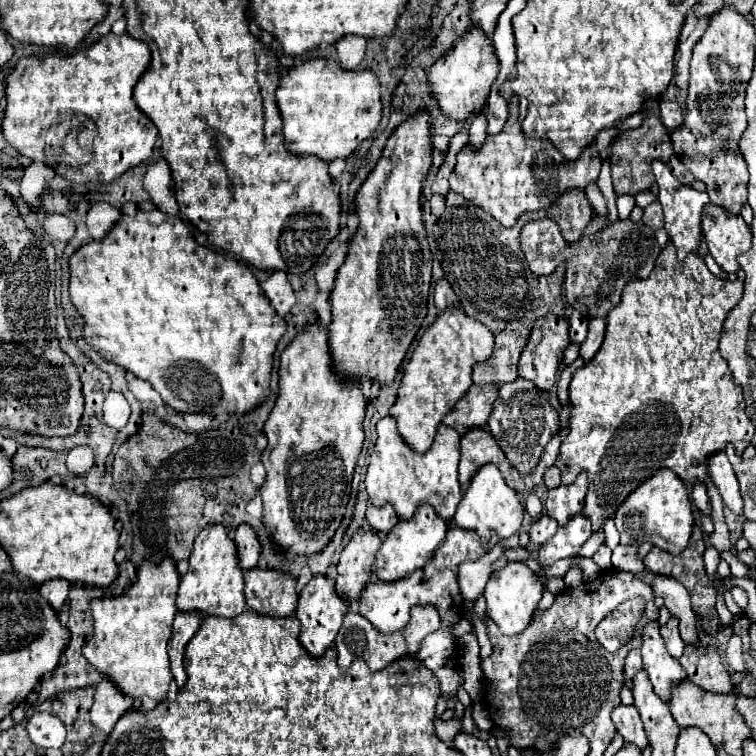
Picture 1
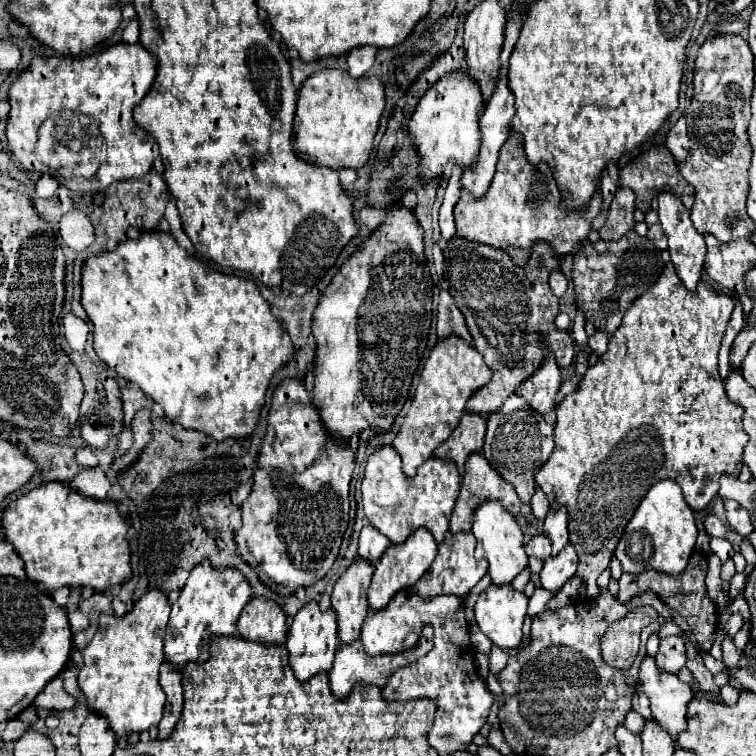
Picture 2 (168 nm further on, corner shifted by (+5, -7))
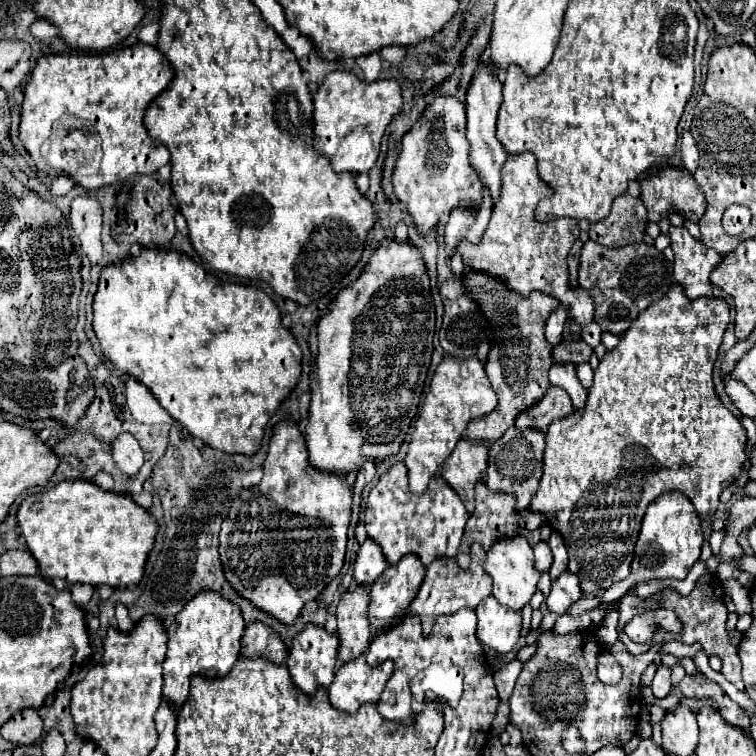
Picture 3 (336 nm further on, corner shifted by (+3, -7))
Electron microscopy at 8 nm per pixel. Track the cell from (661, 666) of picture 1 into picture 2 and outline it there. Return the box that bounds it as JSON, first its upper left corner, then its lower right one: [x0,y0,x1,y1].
[639,657,693,741]

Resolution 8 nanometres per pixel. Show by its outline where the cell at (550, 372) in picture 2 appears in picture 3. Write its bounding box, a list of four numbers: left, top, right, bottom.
[515,385,573,431]

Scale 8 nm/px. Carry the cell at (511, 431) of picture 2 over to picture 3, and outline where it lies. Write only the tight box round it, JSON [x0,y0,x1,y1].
[485,425,545,511]

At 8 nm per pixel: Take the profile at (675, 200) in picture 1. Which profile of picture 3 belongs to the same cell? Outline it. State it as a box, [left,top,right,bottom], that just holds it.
[671,225,721,299]

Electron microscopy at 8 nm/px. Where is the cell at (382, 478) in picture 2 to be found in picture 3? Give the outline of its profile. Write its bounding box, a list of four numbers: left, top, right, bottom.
[365,463,469,565]

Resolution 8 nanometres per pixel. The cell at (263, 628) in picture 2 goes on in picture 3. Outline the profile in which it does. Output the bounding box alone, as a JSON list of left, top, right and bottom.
[241,621,287,663]

